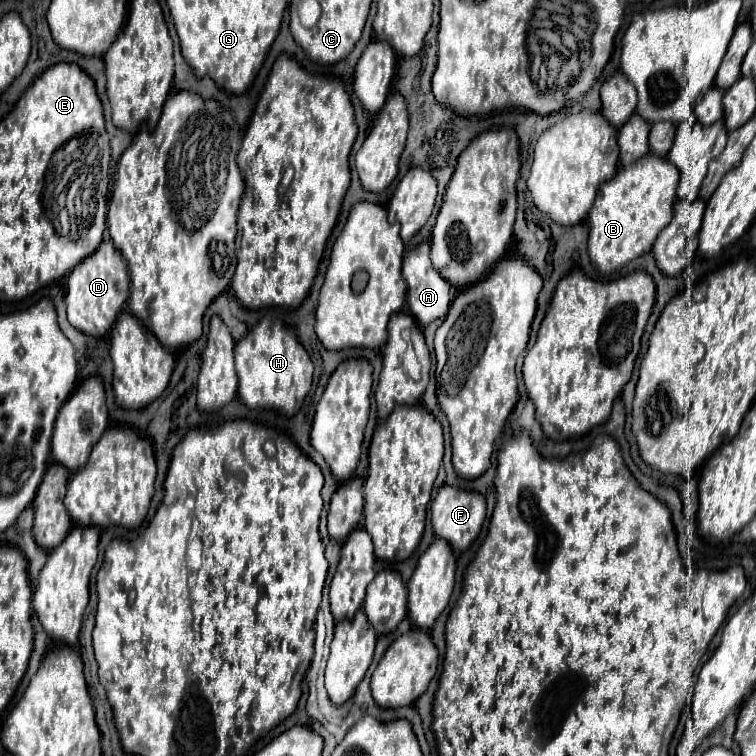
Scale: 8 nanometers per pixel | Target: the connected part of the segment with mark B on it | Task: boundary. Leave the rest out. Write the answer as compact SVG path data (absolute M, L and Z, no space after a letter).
M652 153L642 157L640 163L620 167L614 179L600 187L588 215L588 255L598 273L612 273L652 249L658 233L672 219L676 185L678 171L674 171L674 167L670 167L664 157Z

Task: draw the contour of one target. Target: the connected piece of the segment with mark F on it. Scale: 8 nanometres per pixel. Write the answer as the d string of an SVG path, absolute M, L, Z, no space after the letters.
M444 485L440 487L436 499L432 501L430 511L432 511L432 527L436 537L448 541L454 553L462 553L474 543L474 539L482 529L482 523L486 519L486 501L480 493L468 493L468 491Z

